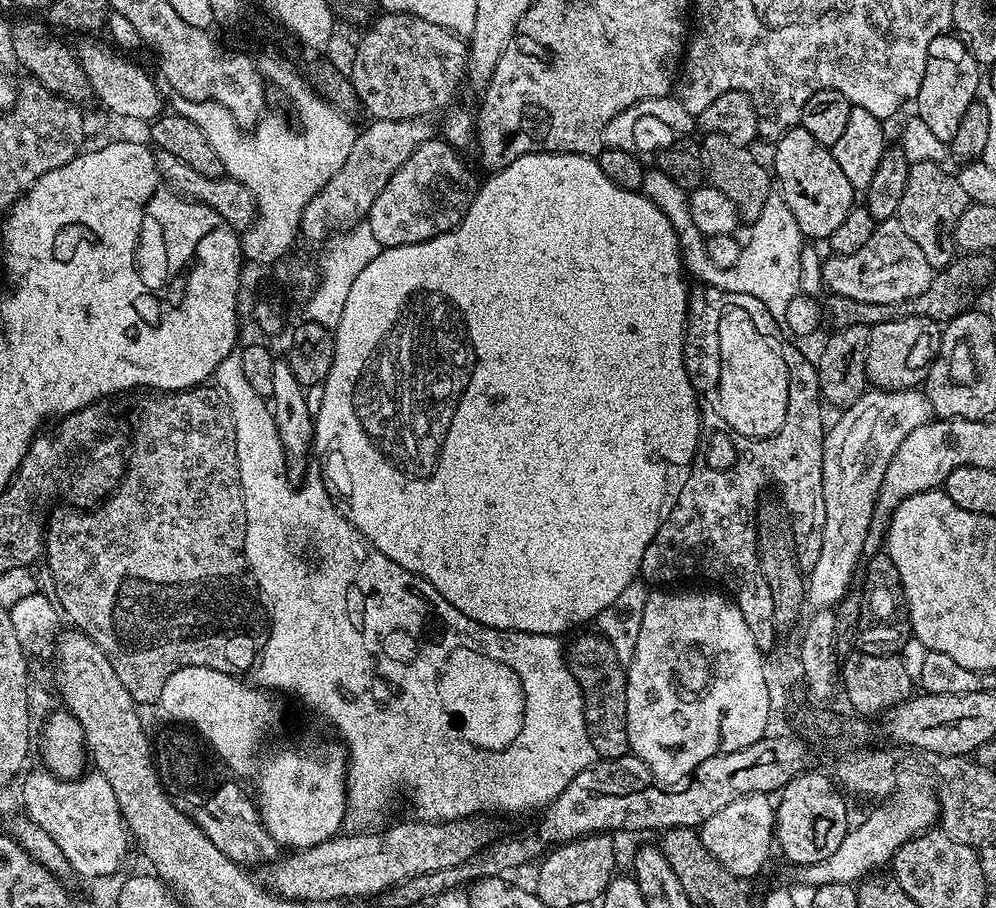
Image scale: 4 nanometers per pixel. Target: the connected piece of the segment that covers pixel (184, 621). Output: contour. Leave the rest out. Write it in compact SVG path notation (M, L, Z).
M212 386L185 388L182 392L153 396L156 397L141 406L140 413L136 416L136 424L131 429L137 436L135 460L132 461L128 483L120 490L120 494L108 498L91 510L83 510L79 515L58 511L53 517L47 517L52 521L51 563L59 585L60 599L64 601L68 612L82 625L80 631L86 633L100 647L102 654L106 654L110 666L114 666L114 674L118 674L122 686L130 690L130 694L140 706L155 705L162 694L162 686L166 686L166 678L170 678L174 670L182 670L182 666L206 666L233 674L247 673L255 665L266 643L266 612L254 595L248 564L244 561L246 506L238 474L236 427L232 421L232 411L228 409L227 399Z

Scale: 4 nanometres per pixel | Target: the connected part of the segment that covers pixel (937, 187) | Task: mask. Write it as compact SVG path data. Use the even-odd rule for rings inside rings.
M918 162L911 165L906 178L906 190L902 190L902 202L898 202L895 219L900 221L902 230L918 242L922 254L926 254L926 262L934 270L947 268L954 259L954 240L958 218L969 206L969 198L957 177L937 162Z

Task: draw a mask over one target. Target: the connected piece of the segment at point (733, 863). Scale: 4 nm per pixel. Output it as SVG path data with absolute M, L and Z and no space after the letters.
M755 792L746 794L742 798L734 798L730 806L722 806L718 814L714 814L705 824L701 824L699 829L702 846L711 856L722 865L730 874L737 878L744 876L754 876L764 868L764 863L768 860L772 848L774 852L774 833L776 831L776 804L773 797L766 792Z

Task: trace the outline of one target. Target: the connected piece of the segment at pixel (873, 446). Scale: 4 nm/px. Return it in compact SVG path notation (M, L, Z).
M907 388L882 392L879 390L865 391L849 408L843 409L836 421L831 421L824 434L824 449L822 450L822 494L826 506L826 522L822 530L822 550L818 550L818 562L806 576L806 604L815 610L835 606L853 587L852 575L856 572L856 563L860 555L866 552L868 533L872 530L872 517L876 514L876 499L882 486L882 478L886 478L886 466L890 466L890 458L902 446L906 434L910 430L918 430L918 426L927 424L933 415L923 391Z

